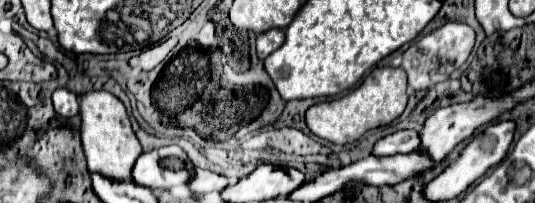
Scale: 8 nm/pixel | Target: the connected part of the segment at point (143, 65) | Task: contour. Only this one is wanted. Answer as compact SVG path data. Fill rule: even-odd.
M171 37L158 45L143 50L139 55L132 57L129 64L131 67L139 68L143 71L151 70L166 59L177 43L178 39Z

